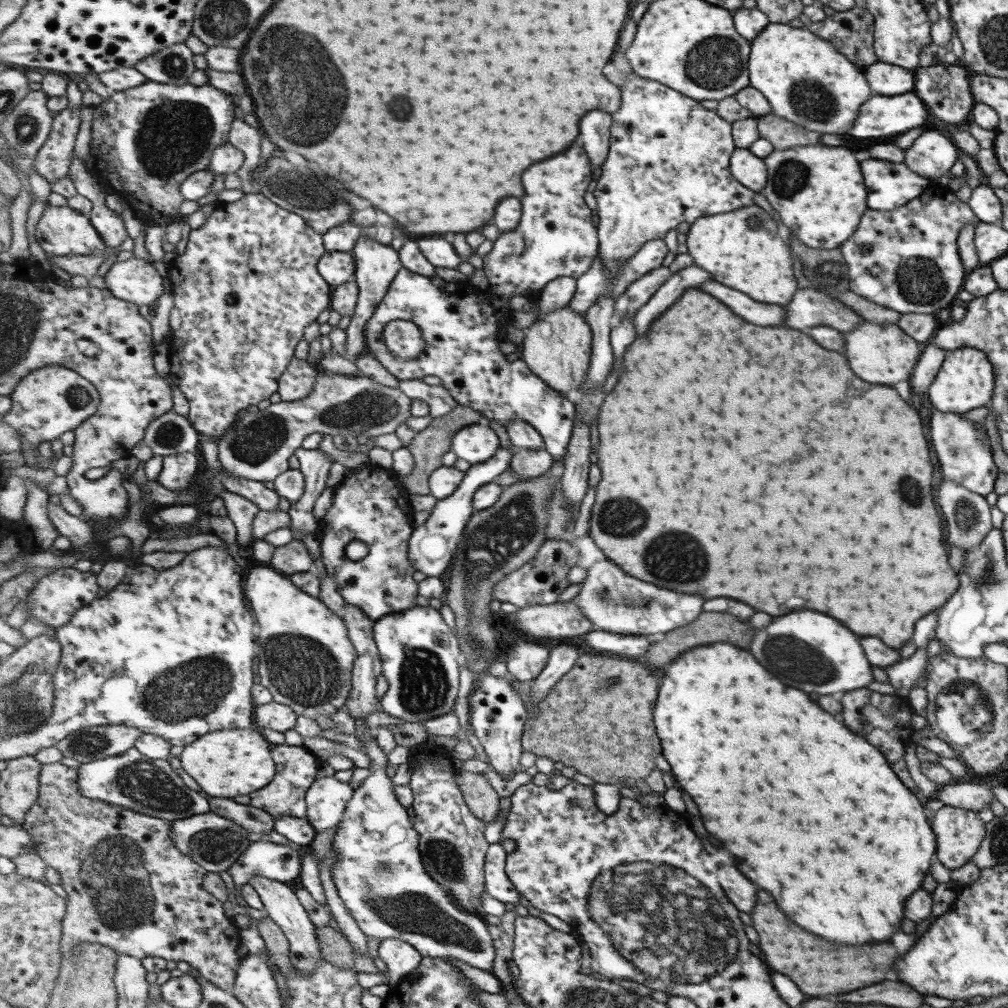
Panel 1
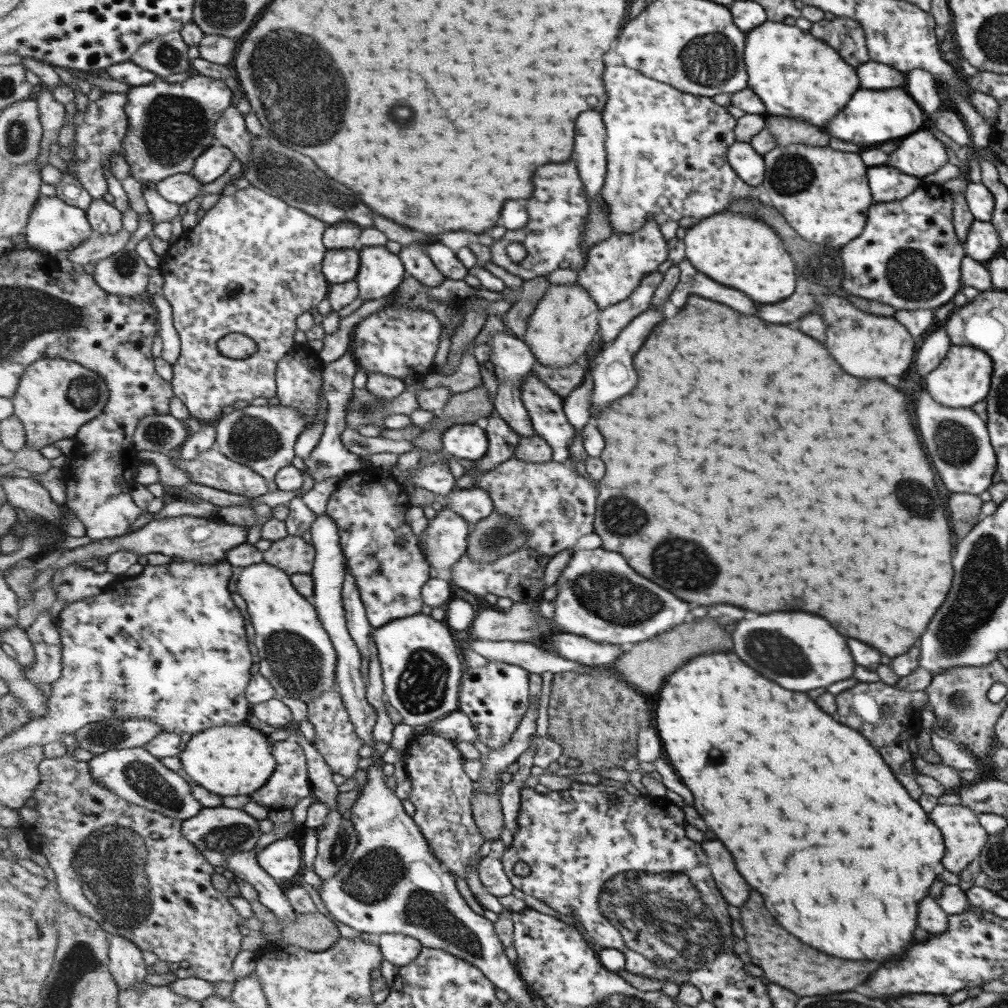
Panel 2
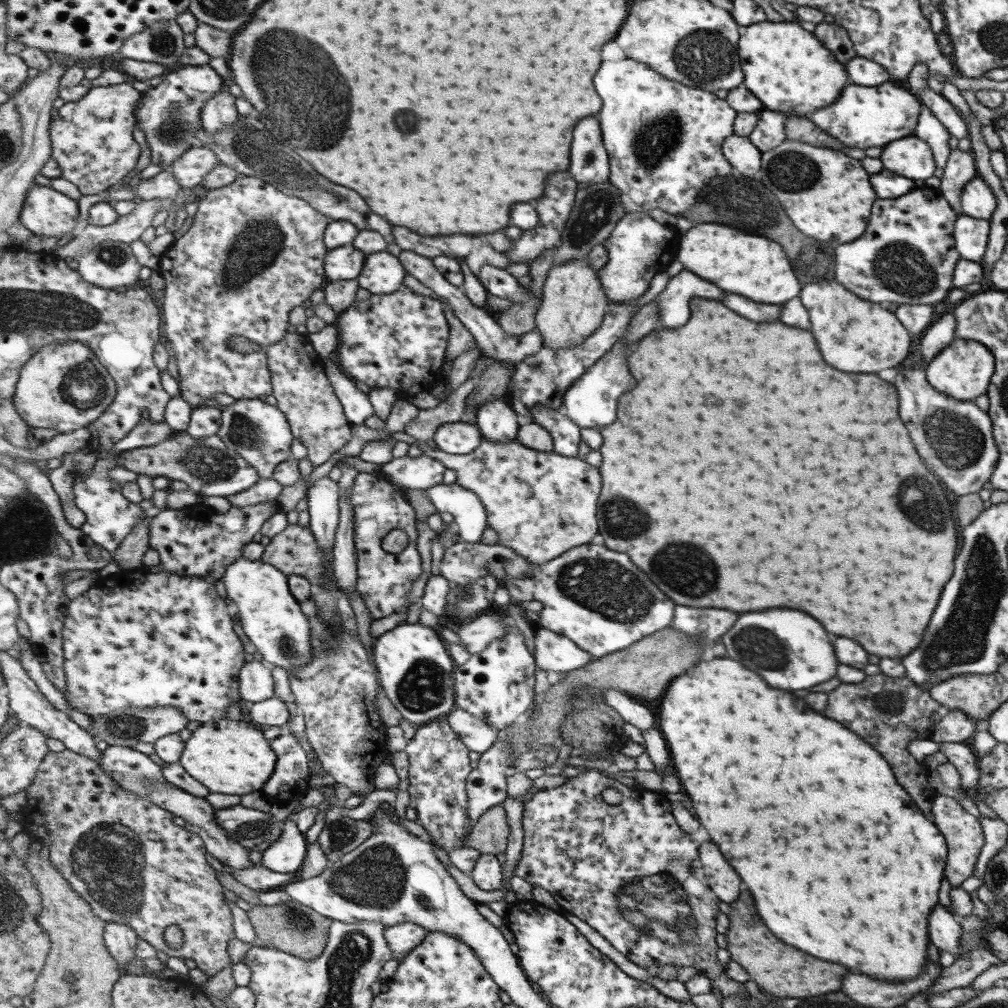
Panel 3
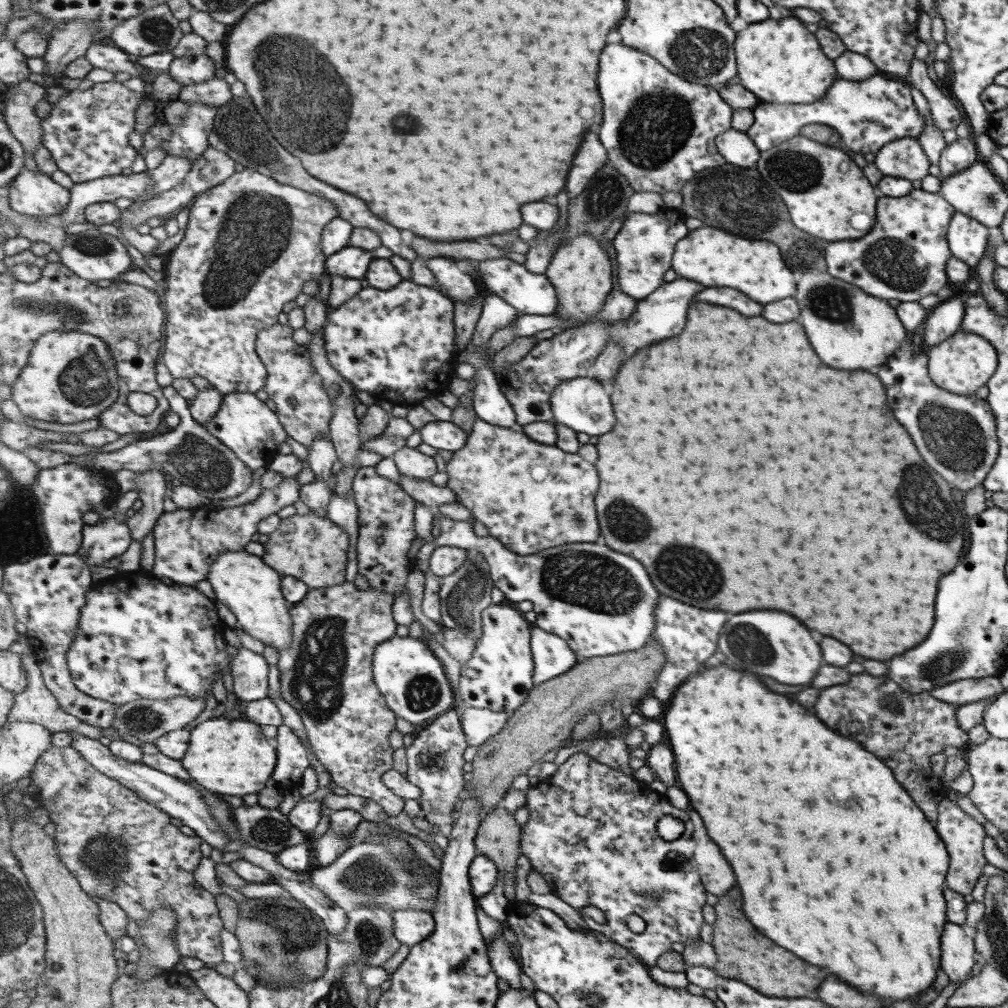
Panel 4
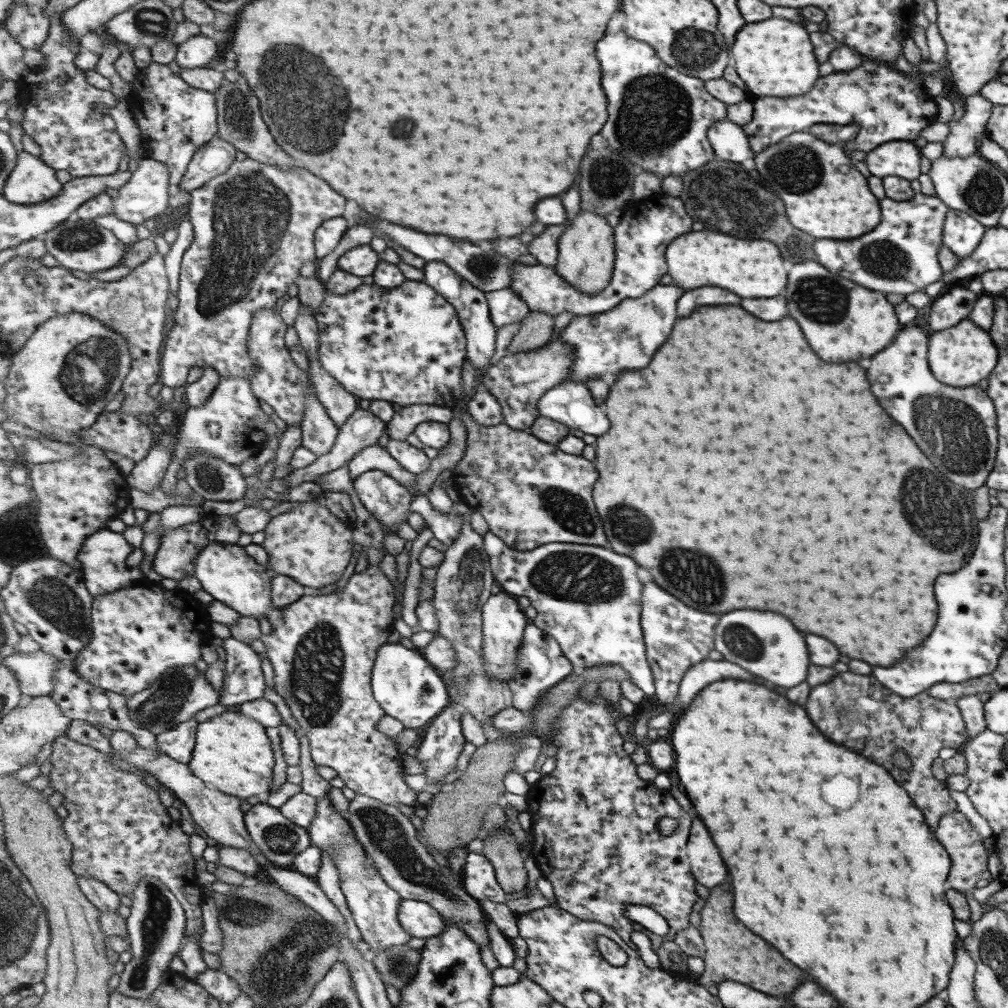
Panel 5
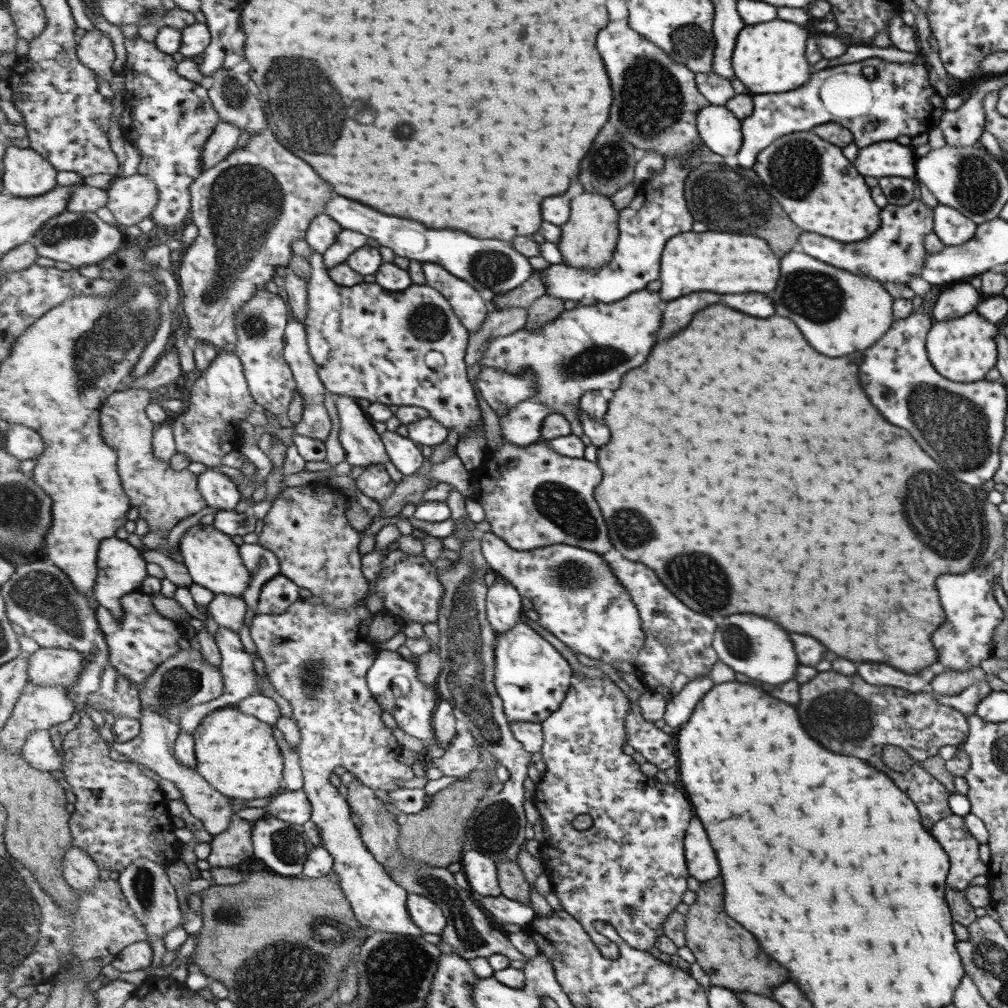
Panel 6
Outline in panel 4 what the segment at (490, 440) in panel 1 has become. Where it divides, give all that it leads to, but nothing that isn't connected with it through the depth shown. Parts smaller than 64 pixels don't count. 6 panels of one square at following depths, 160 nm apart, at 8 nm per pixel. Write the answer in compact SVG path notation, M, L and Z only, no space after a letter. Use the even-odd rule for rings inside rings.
M435 421L426 424L421 430L423 442L435 449L457 453L465 449L469 433L451 421Z

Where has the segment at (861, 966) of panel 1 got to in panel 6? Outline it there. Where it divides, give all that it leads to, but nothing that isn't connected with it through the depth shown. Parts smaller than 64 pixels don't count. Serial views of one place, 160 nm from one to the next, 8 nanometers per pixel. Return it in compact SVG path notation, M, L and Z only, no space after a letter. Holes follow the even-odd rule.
M714 878L707 882L700 882L696 901L689 906L686 914L688 956L695 960L702 970L709 976L715 986L730 988L734 991L753 994L767 994L775 986L765 984L779 984L789 978L787 970L773 962L755 942L755 938L729 914L725 912L725 884L723 878ZM753 982L753 984L749 984Z

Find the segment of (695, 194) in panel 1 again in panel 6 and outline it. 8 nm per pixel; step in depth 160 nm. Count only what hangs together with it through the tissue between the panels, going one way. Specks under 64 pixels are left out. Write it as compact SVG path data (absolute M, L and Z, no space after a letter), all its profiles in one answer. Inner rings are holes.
M627 20L611 22L601 30L597 46L609 66L609 78L613 78L615 102L611 122L627 142L640 153L656 150L664 158L684 154L703 143L697 117L712 102L700 91L696 71L683 66L655 42L633 30Z

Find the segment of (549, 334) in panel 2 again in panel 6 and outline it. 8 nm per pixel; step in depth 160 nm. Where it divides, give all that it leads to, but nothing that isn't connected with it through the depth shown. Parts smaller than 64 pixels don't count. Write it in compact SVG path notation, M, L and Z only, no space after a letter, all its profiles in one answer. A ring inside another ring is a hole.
M581 194L573 200L570 219L561 226L562 237L558 248L564 263L577 268L601 268L612 261L620 241L620 212L607 195Z

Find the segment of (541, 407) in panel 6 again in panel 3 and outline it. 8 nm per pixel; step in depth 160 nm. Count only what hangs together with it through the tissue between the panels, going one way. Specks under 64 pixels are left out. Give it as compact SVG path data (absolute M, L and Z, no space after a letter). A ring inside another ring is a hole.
M619 340L616 345L587 373L570 386L565 394L563 412L569 415L580 428L597 428L607 426L617 420L617 402L623 394L633 390L637 386L637 380L633 378L629 364L627 364L626 344Z

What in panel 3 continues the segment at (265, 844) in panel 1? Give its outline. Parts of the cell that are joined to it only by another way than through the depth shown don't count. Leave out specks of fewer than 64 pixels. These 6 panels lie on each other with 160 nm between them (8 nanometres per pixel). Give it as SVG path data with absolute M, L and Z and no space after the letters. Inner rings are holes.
M286 816L283 823L283 834L262 851L259 864L273 872L291 874L303 866L309 844L293 818Z

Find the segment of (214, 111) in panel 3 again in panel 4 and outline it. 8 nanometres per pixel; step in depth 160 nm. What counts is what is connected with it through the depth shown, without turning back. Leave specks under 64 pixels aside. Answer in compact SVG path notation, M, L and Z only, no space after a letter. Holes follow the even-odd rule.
M223 78L192 84L181 88L179 100L183 102L204 102L207 106L221 109L234 99L231 86Z

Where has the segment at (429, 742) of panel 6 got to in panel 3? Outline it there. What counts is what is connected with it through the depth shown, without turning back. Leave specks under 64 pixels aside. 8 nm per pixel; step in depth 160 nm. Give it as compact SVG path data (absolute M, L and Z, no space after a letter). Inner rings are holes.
M403 622L375 639L373 649L381 687L404 719L426 725L449 716L457 708L454 679L457 666L444 639L433 627Z

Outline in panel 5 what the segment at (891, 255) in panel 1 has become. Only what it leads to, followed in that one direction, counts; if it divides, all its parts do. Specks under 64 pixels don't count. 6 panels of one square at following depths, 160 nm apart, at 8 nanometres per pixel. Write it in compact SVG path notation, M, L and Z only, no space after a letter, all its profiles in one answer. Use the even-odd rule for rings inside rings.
M919 193L903 202L881 198L879 208L881 220L869 234L847 242L825 238L815 240L813 252L817 256L817 262L841 278L885 295L906 296L939 281L943 272L937 260L937 253L943 245L941 226L948 206L935 196Z

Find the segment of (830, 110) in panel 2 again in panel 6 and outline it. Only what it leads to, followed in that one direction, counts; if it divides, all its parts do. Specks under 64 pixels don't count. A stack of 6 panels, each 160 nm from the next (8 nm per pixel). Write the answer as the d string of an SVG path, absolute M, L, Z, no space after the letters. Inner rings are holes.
M763 22L755 26L745 26L737 42L733 66L737 78L750 95L787 93L804 85L810 77L805 60L805 40L807 32L793 22Z

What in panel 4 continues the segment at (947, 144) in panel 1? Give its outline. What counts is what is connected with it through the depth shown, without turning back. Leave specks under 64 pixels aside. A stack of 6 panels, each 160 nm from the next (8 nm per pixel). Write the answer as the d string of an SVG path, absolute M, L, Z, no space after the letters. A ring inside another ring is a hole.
M913 137L887 142L887 146L881 146L875 154L875 168L881 174L907 181L921 181L928 174L929 165L928 158Z

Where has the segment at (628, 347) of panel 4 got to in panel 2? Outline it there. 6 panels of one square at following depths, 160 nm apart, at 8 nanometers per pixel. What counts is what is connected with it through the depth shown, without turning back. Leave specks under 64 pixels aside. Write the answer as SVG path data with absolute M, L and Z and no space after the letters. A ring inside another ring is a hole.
M686 256L679 265L683 276L681 276L681 282L677 284L677 288L673 292L673 304L675 306L683 308L691 294L699 294L703 298L733 306L735 310L741 310L743 314L755 314L755 304L743 292L739 292L735 288L727 288L727 286L711 280L709 276L701 274L699 270L695 270L695 266L687 260Z

